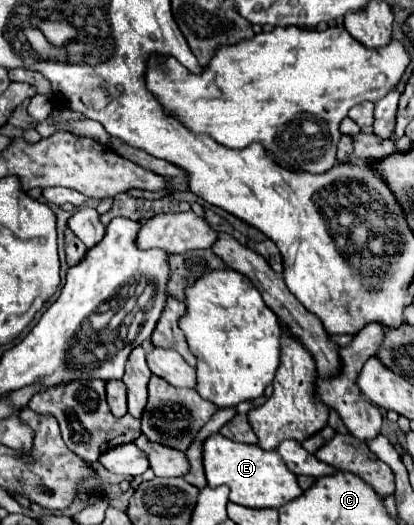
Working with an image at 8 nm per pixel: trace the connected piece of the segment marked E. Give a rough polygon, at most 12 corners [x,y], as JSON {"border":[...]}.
{"border":[[204,441],[210,487],[230,501],[280,509],[304,493],[278,451]]}

